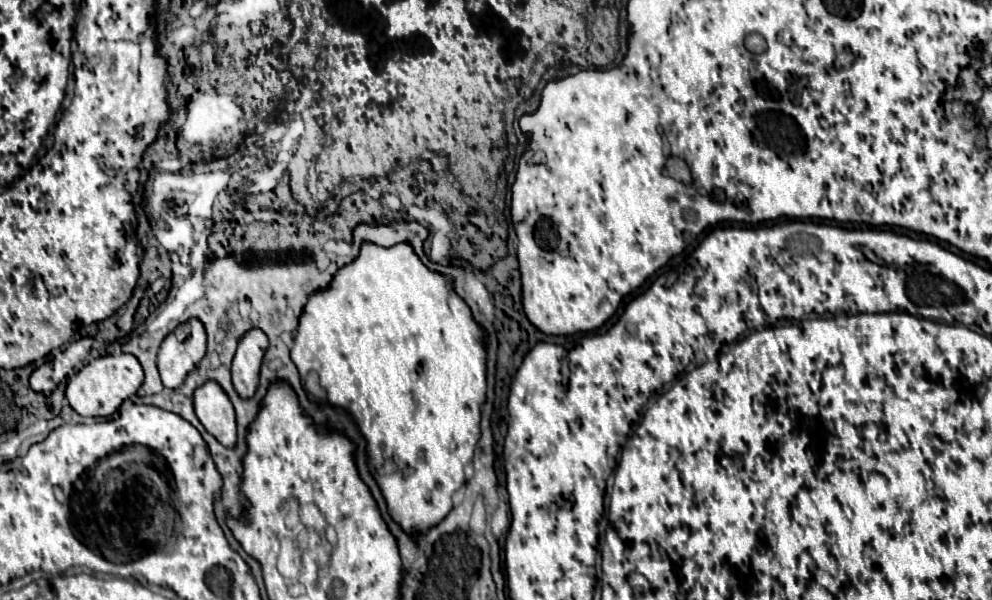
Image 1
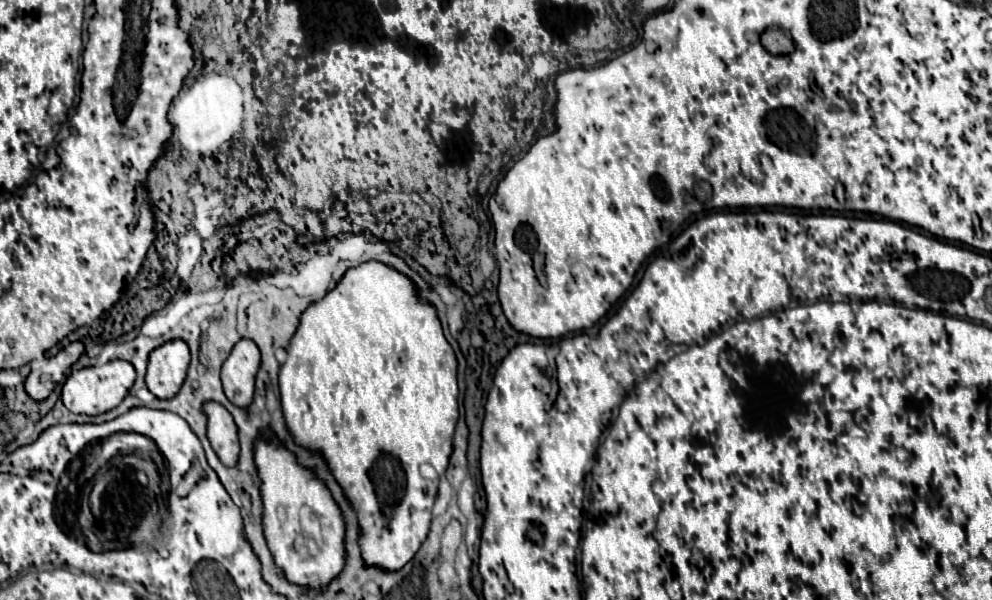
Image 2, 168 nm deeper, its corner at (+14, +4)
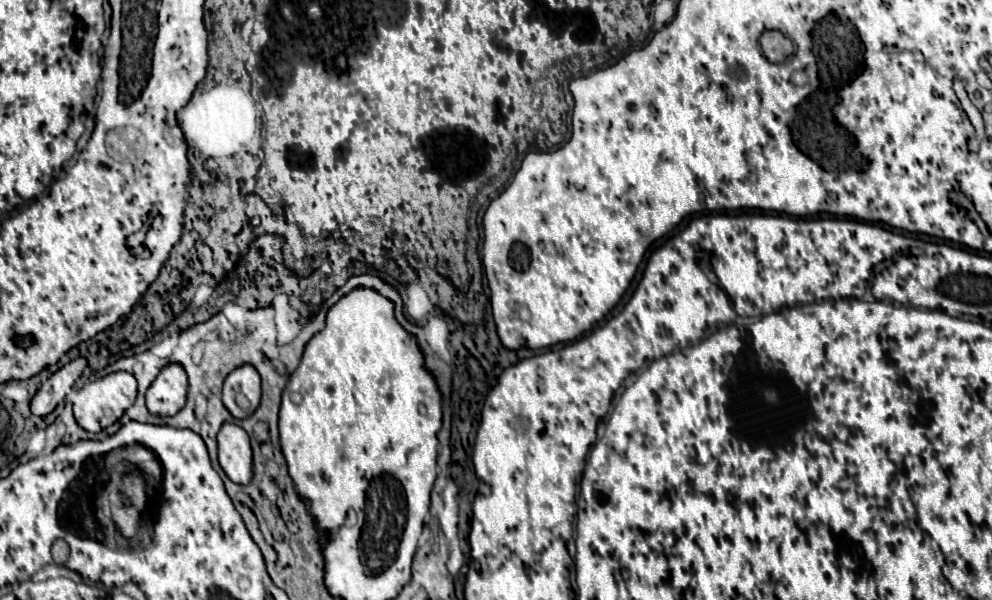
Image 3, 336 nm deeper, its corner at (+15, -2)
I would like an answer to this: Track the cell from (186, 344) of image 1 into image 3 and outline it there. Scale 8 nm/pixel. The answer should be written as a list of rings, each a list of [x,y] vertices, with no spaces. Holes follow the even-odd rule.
[[[168,364],[160,370],[156,380],[146,392],[146,406],[156,416],[172,416],[186,402],[188,376],[182,364]]]

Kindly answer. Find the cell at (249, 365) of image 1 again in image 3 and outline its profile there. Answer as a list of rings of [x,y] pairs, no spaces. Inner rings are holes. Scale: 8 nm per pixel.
[[[244,364],[226,376],[222,402],[234,418],[248,418],[258,408],[260,374],[252,364]]]

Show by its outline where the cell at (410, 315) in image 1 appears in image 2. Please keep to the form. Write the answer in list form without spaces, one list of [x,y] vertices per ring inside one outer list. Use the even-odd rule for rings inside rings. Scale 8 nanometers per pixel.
[[[365,262],[357,268],[349,268],[341,282],[337,284],[335,290],[327,292],[319,302],[313,302],[305,314],[301,316],[301,326],[297,328],[297,334],[293,336],[289,350],[287,350],[287,362],[281,366],[279,372],[279,390],[281,390],[281,406],[283,406],[283,416],[287,422],[287,428],[295,440],[297,446],[303,446],[311,452],[317,452],[325,458],[329,472],[337,480],[337,484],[343,488],[345,498],[351,502],[357,522],[361,528],[359,536],[359,550],[363,558],[365,568],[379,568],[383,572],[397,572],[401,570],[421,548],[423,540],[429,534],[429,524],[431,524],[431,508],[435,502],[437,494],[437,484],[445,473],[451,450],[453,450],[453,430],[457,424],[457,360],[453,354],[453,348],[443,336],[441,322],[435,314],[435,308],[431,304],[421,304],[415,296],[415,286],[413,282],[403,276],[397,270],[381,264],[381,262]]]

